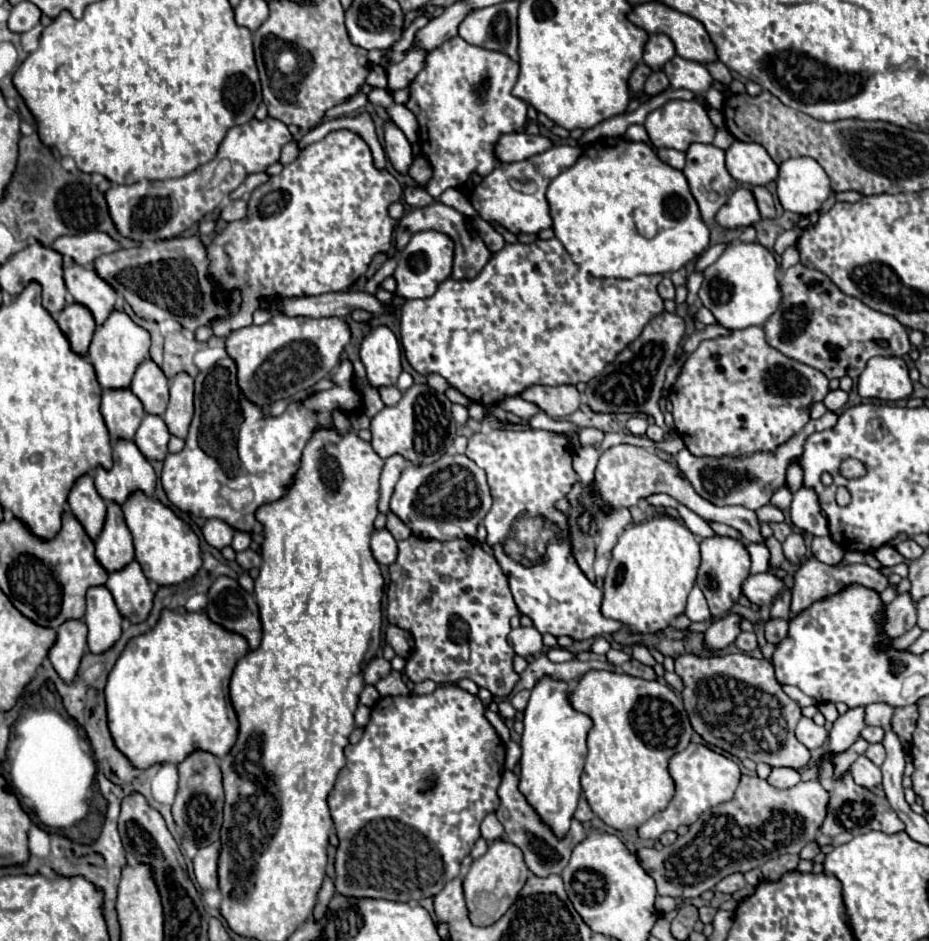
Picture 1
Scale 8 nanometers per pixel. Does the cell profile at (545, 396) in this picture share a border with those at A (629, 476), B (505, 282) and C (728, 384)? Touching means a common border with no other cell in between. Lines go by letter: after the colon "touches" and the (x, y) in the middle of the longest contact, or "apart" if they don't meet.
A: apart
B: touches (546, 385)
C: apart

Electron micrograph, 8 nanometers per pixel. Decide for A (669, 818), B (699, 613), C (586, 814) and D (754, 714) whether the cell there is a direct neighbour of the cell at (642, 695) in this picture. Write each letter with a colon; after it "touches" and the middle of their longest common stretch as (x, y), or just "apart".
A: touches (674, 785)
B: apart
C: touches (589, 805)
D: touches (685, 711)

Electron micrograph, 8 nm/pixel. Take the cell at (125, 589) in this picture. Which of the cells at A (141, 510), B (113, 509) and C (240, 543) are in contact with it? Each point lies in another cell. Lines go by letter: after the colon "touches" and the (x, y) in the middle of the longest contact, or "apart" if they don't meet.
A: touches (142, 571)
B: touches (122, 567)
C: apart

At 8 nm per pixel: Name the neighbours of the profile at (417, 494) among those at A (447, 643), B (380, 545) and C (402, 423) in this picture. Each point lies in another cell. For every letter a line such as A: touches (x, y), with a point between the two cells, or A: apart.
A: touches (442, 540)
B: apart
C: touches (428, 463)

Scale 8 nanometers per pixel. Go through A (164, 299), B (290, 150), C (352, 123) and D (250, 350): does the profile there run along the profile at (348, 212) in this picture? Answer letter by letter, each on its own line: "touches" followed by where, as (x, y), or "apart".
A: touches (214, 289)
B: touches (293, 160)
C: touches (358, 136)
D: touches (238, 329)

